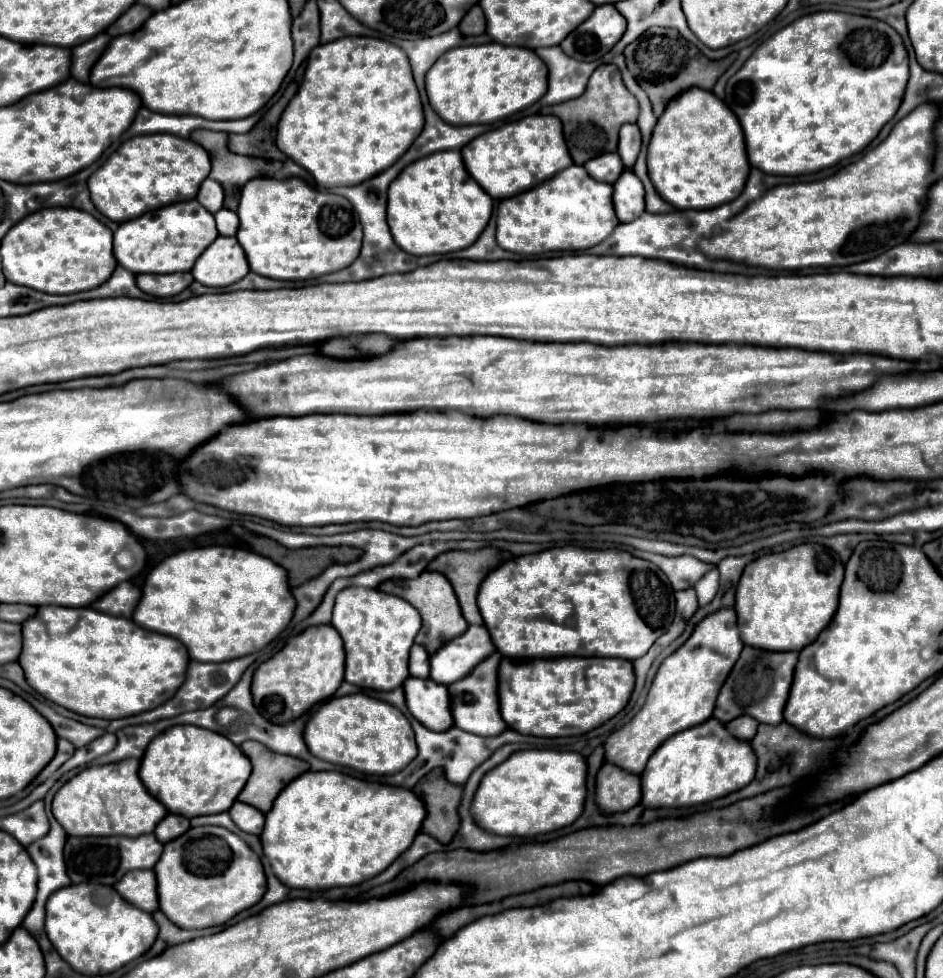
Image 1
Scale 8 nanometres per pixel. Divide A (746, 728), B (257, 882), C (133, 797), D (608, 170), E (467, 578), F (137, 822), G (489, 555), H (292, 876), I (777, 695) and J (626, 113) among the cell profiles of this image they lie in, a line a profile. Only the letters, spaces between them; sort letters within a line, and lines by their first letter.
A
B
C F
D
E G
H
I
J

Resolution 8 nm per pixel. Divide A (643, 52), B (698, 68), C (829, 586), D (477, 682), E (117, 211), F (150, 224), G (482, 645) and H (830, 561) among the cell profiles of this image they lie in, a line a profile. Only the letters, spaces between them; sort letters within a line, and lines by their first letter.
A B
C H
D
E
F
G

